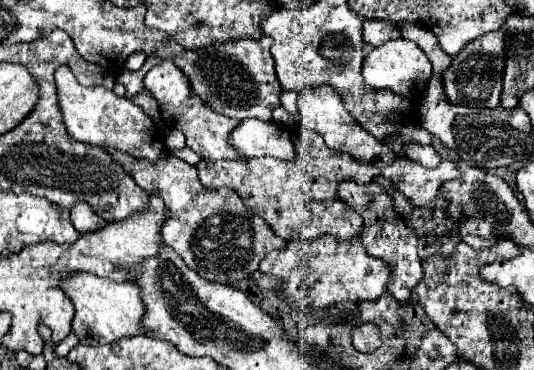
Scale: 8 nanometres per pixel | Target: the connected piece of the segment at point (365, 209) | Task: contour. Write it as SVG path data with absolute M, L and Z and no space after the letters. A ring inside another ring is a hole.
M352 181L340 183L338 195L342 201L346 201L356 213L364 217L364 233L362 233L362 245L364 249L374 255L384 259L388 267L392 267L392 279L388 279L388 291L398 303L408 303L412 297L412 289L416 283L422 279L422 259L416 253L416 233L404 223L400 215L396 215L392 207L392 197L386 195L382 187L376 183L366 183L366 185L356 185Z

